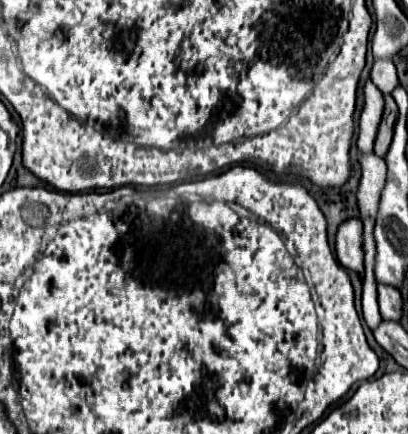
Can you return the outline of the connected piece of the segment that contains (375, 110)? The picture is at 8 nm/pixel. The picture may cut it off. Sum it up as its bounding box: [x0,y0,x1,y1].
[358,80,384,154]

